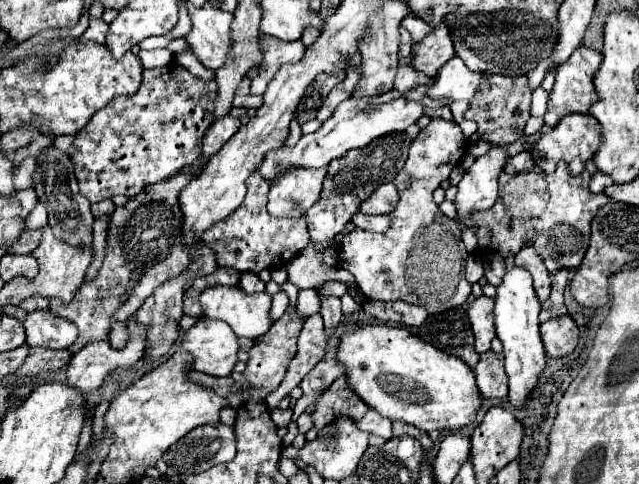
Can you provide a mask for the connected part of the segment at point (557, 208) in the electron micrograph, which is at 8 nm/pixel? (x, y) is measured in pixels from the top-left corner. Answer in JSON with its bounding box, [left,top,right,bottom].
[466,162,608,272]

